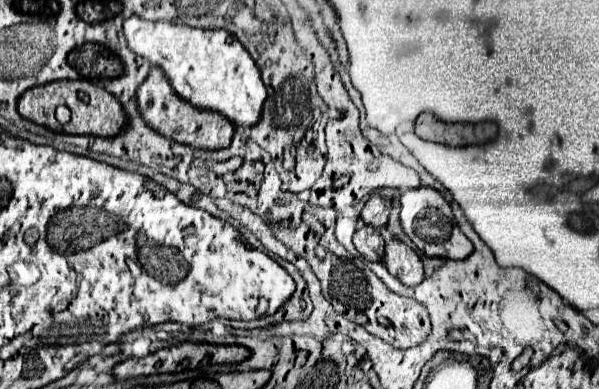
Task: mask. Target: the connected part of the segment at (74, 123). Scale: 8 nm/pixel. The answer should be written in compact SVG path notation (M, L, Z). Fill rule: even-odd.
M63 79L63 81L51 81L45 85L39 85L39 87L31 87L19 97L17 109L19 109L21 117L25 117L37 125L49 127L49 129L59 131L59 133L73 133L73 135L113 137L113 135L117 135L117 131L123 129L123 125L127 121L117 99L109 91L105 91L99 85L93 85L87 79L75 79L75 81ZM57 105L67 105L71 109L71 121L69 123L61 125L55 119L55 107Z

